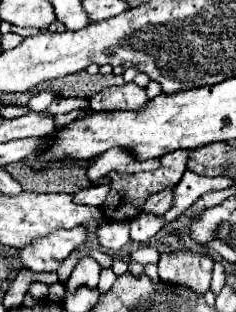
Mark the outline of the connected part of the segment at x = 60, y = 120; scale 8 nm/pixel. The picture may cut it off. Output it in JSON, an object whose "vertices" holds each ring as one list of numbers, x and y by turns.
{"vertices":[[86,109,86,110,74,110,67,114,55,115,55,122,54,122,55,127,60,128,62,126,65,126,66,124,72,122,72,120,75,120,80,116,86,116,88,114,92,114,92,112,94,112,92,109]]}

